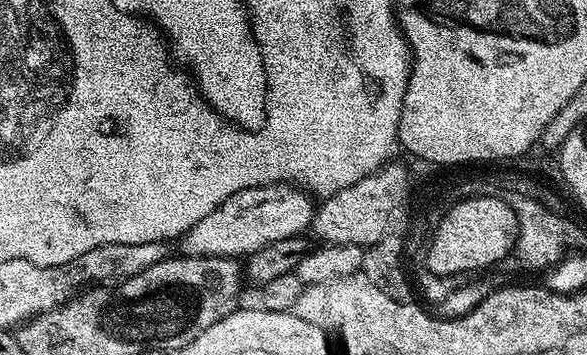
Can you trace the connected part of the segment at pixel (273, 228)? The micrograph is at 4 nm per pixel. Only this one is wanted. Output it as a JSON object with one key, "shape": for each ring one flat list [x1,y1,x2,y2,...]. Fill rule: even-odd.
{"shape":[[269,183,263,187,240,189,240,193,232,193,232,197,228,197,216,209,212,209,212,213,200,217,200,221,187,228,180,239,181,250,188,255,207,255,225,259,247,257,274,241,301,236,309,228,315,210,315,200,303,188,292,183]]}

